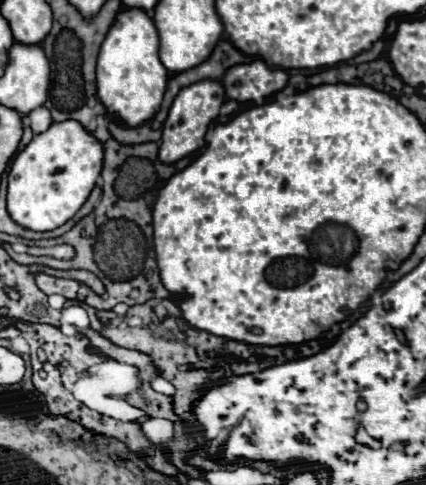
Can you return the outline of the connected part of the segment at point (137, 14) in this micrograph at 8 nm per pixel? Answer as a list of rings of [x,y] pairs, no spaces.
[[[124,8],[116,14],[116,20],[120,22],[110,26],[98,54],[98,98],[116,120],[126,126],[140,126],[160,108],[170,74],[158,58],[158,32],[148,12],[138,8]]]

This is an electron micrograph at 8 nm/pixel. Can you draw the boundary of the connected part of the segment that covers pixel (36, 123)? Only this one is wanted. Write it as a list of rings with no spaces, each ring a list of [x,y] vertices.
[[[38,106],[38,110],[32,110],[28,114],[28,118],[30,118],[30,128],[34,130],[34,134],[40,134],[40,132],[48,130],[50,124],[52,124],[50,110],[46,110],[44,106]]]

